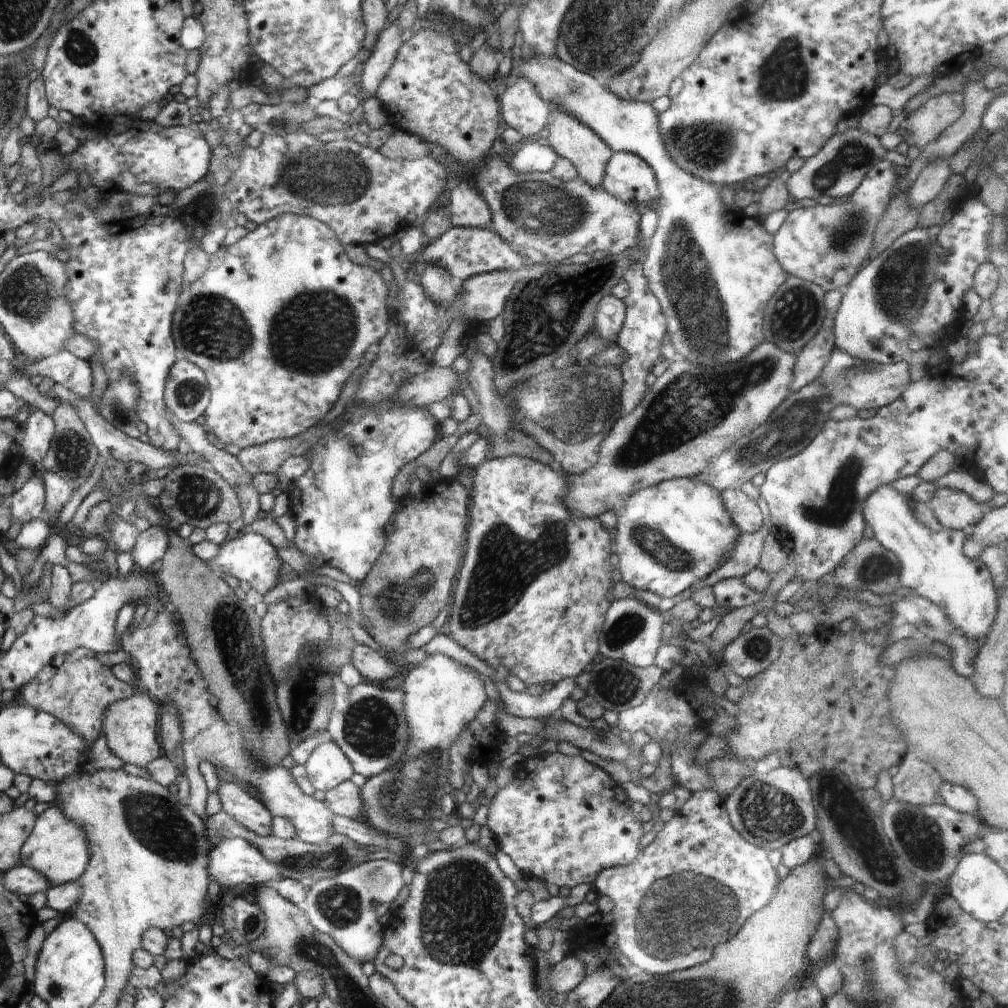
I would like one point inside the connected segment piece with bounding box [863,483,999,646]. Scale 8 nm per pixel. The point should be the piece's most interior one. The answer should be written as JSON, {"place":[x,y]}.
{"place":[933,563]}

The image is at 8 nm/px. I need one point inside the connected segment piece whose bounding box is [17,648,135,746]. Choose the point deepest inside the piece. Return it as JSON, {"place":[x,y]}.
{"place":[79,694]}

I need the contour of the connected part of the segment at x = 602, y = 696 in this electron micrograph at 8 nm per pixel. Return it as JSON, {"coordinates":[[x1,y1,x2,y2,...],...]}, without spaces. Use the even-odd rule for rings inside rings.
{"coordinates":[[599,657,588,671,590,682,587,693,600,704,604,711,614,710,617,713,638,706,645,699,649,689,656,685,664,674,662,669,653,664,645,669,639,669,620,658,614,660,608,657]]}

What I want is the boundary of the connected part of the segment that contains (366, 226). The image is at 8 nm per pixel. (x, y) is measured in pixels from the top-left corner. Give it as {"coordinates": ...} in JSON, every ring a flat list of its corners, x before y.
{"coordinates":[[288,133,286,136,280,135,264,135,262,143,258,148,249,147,246,144,243,155,241,156,241,163,238,170,231,174,228,182,225,184,225,197,230,200,233,208,238,212,244,214,250,222,256,224,266,224,269,220,276,219,277,216,290,213,292,215,302,215,305,217,312,217,329,226,336,235,338,242,346,248,349,244,358,244,367,246,369,244,377,244,387,236,398,236,403,230,411,226,412,219,424,216,431,206,438,202,438,196,442,192,445,184,445,172,438,165,435,159,424,157,421,159,393,159,386,158,379,150,372,147,363,146,354,141,354,139,338,137,334,141,328,143,322,141,319,137,309,135,308,133]]}

